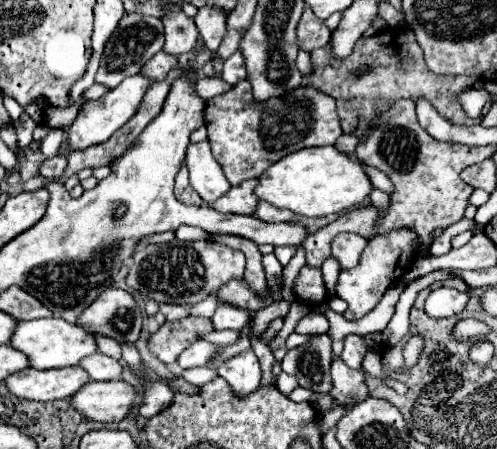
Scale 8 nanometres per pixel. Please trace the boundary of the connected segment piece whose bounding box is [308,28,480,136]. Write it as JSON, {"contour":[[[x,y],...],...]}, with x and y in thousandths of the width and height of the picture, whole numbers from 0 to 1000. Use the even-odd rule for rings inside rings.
{"contour":[[[777,62],[761,71],[748,85],[728,80],[716,98],[704,125],[696,129],[676,129],[668,120],[668,98],[660,94],[656,102],[640,107],[628,116],[628,147],[632,160],[620,169],[620,187],[632,196],[644,196],[648,205],[660,205],[676,227],[680,227],[680,258],[688,290],[700,298],[728,303],[740,281],[757,267],[753,236],[757,227],[769,232],[789,232],[801,218],[861,218],[869,236],[901,267],[913,276],[934,276],[950,281],[962,276],[962,267],[950,267],[938,258],[930,245],[922,214],[950,196],[958,187],[958,169],[889,169],[873,165],[857,151],[853,120],[845,98],[833,85],[833,71],[821,62]]]}

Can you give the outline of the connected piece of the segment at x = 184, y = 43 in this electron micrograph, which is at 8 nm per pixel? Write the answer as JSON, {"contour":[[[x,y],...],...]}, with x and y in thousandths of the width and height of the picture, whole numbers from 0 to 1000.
{"contour":[[[346,13],[338,22],[338,40],[326,40],[334,58],[334,102],[330,116],[338,120],[362,120],[378,107],[390,107],[398,94],[398,67],[390,58],[390,45],[374,40],[366,22]]]}

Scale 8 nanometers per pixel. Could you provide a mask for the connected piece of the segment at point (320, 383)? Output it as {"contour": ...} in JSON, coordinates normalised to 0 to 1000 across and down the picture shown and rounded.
{"contour":[[[640,744],[620,766],[579,780],[571,797],[571,829],[596,837],[608,864],[632,873],[664,873],[668,869],[660,815],[664,793],[668,793],[664,748]]]}

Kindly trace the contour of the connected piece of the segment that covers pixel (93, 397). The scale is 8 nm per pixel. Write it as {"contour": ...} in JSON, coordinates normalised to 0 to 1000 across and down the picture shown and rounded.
{"contour":[[[249,846],[177,851],[141,900],[177,935],[241,940],[262,922],[274,882],[274,864]]]}

